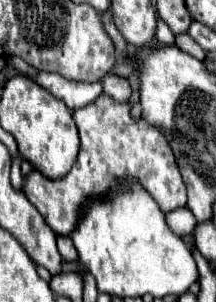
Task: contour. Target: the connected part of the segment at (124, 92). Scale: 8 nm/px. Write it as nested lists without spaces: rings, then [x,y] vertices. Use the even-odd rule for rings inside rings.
[[[106,74],[102,78],[102,88],[104,88],[104,94],[108,94],[116,102],[128,102],[128,98],[130,98],[130,84],[122,76]]]

